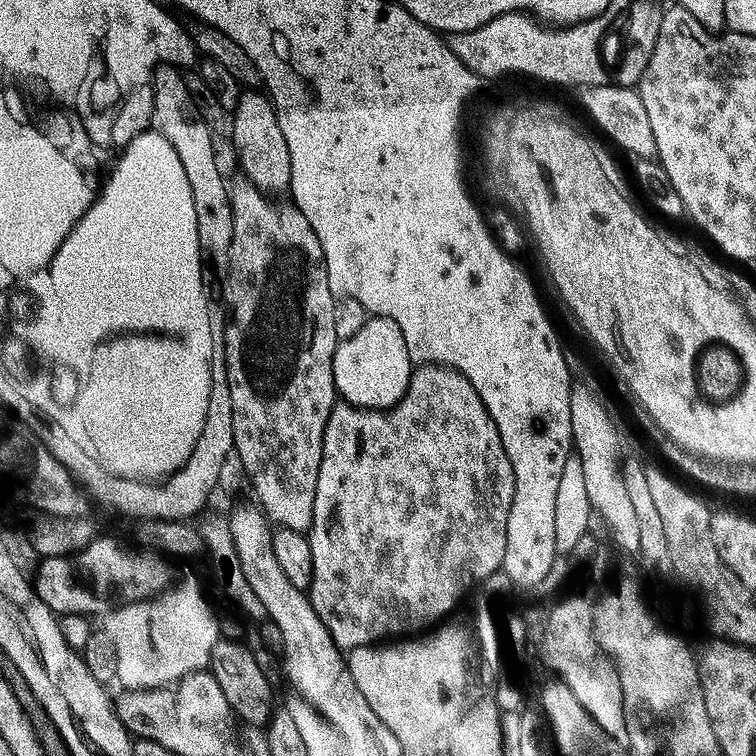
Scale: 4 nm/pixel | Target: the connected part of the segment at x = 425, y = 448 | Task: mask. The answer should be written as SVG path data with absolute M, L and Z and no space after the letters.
M442 364L413 367L412 377L408 379L402 398L391 408L355 408L353 404L337 403L326 422L322 438L322 462L314 494L314 518L306 533L313 559L312 584L307 588L306 595L332 641L342 650L351 650L389 638L408 638L443 621L449 615L447 612L459 602L460 596L468 591L471 593L489 576L501 571L506 550L506 522L510 518L515 489L514 470L502 446L498 426L494 426L486 406L470 382L453 368L446 368Z

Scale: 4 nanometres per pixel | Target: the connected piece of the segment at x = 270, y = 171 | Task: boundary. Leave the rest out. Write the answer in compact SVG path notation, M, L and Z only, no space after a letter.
M260 90L241 91L240 99L237 100L235 108L231 109L230 116L232 144L245 179L258 186L265 195L284 194L291 182L290 156L271 99Z

